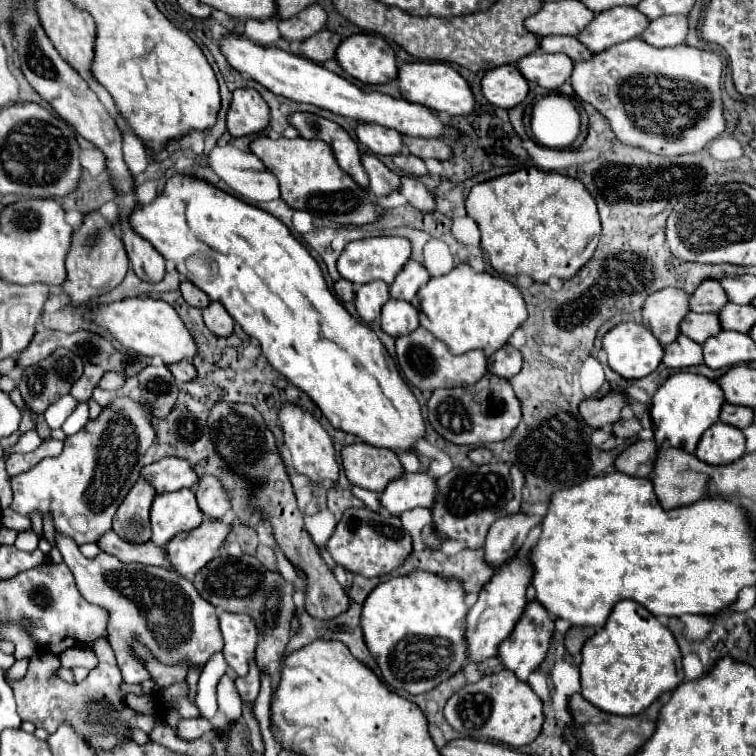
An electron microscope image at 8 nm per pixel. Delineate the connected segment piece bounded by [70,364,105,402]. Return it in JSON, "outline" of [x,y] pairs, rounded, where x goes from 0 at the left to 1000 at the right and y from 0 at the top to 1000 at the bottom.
{"outline":[[[112,481],[112,492],[110,492],[107,500],[97,507],[93,521],[103,532],[114,532],[122,525],[123,515],[131,508],[131,503],[134,503],[136,495],[139,495],[136,484]]]}

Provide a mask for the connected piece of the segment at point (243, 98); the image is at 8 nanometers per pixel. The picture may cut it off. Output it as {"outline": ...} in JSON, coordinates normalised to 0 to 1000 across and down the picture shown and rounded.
{"outline":[[[335,116],[308,122],[306,143],[300,151],[300,175],[311,183],[329,180],[351,172],[356,164],[356,140]]]}

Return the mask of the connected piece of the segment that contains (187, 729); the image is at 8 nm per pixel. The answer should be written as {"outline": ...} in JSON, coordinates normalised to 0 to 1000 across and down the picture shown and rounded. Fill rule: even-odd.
{"outline":[[[255,950],[255,952],[239,952],[237,955],[237,974],[245,976],[245,979],[258,979],[263,974],[269,974],[271,968],[279,968],[282,960],[274,950]]]}

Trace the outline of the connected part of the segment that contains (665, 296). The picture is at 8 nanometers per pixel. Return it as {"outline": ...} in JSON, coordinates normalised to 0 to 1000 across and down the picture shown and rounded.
{"outline":[[[877,381],[861,389],[848,410],[848,429],[882,458],[898,444],[898,429],[911,413],[911,392],[898,381]]]}

